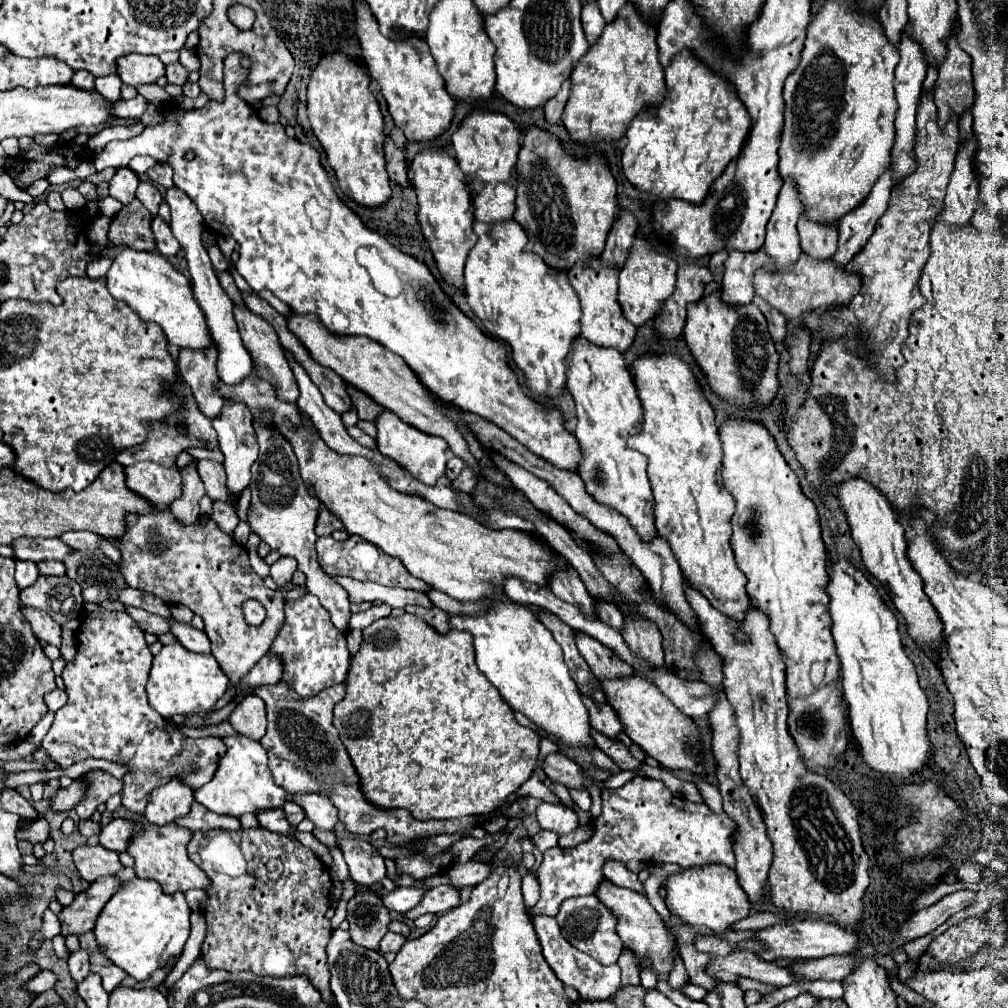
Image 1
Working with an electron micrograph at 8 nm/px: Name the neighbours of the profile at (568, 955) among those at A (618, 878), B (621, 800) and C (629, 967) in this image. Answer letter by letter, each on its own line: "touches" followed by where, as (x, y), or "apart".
A: apart
B: touches (543, 914)
C: touches (620, 973)

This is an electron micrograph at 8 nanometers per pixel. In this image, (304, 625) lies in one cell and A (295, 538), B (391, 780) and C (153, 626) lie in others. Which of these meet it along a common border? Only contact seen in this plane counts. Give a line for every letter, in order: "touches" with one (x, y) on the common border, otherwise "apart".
A: touches (327, 611)
B: touches (348, 669)
C: apart

